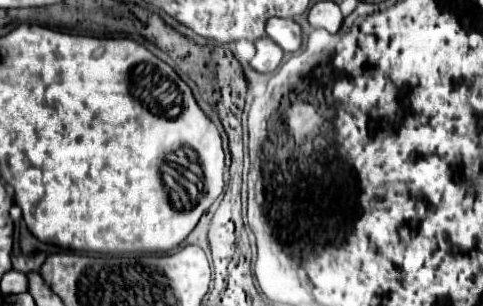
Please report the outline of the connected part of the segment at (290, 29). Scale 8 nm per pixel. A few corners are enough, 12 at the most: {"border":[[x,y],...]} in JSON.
{"border":[[272,17],[266,35],[286,53],[300,49],[302,31],[292,19]]}

